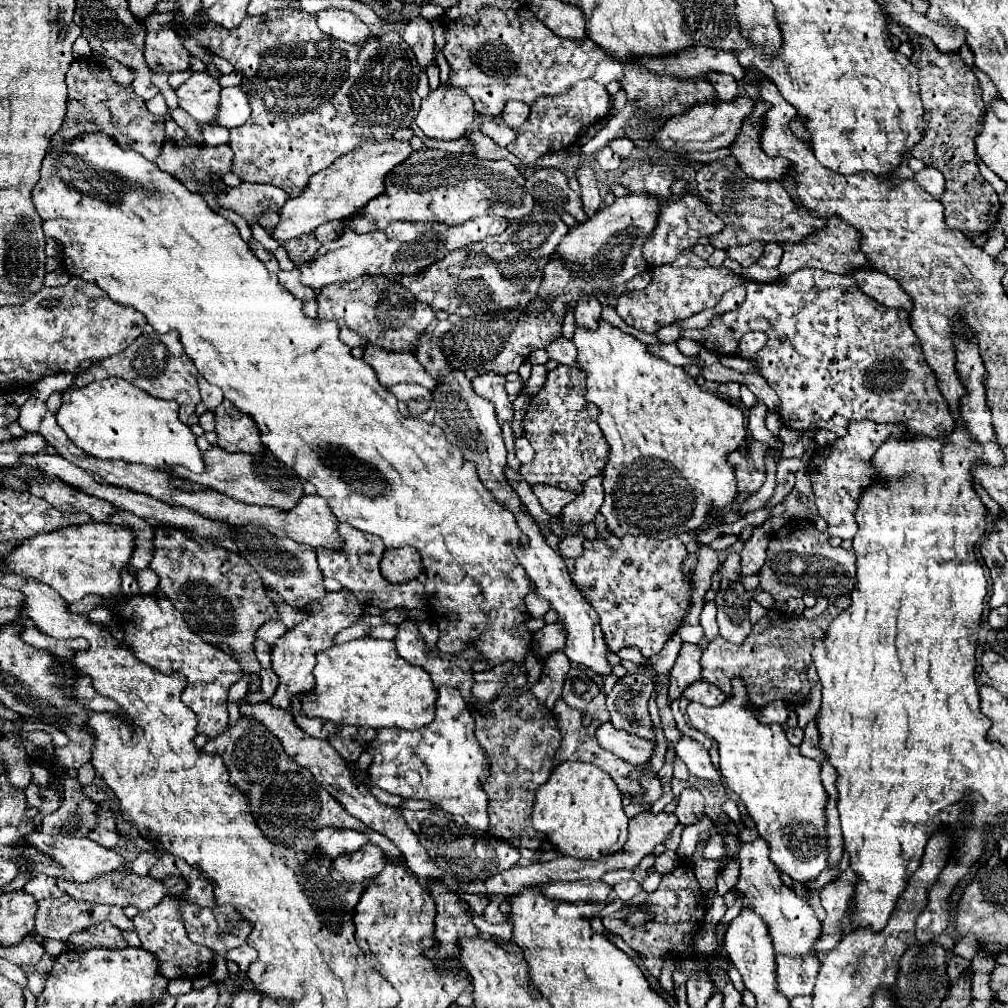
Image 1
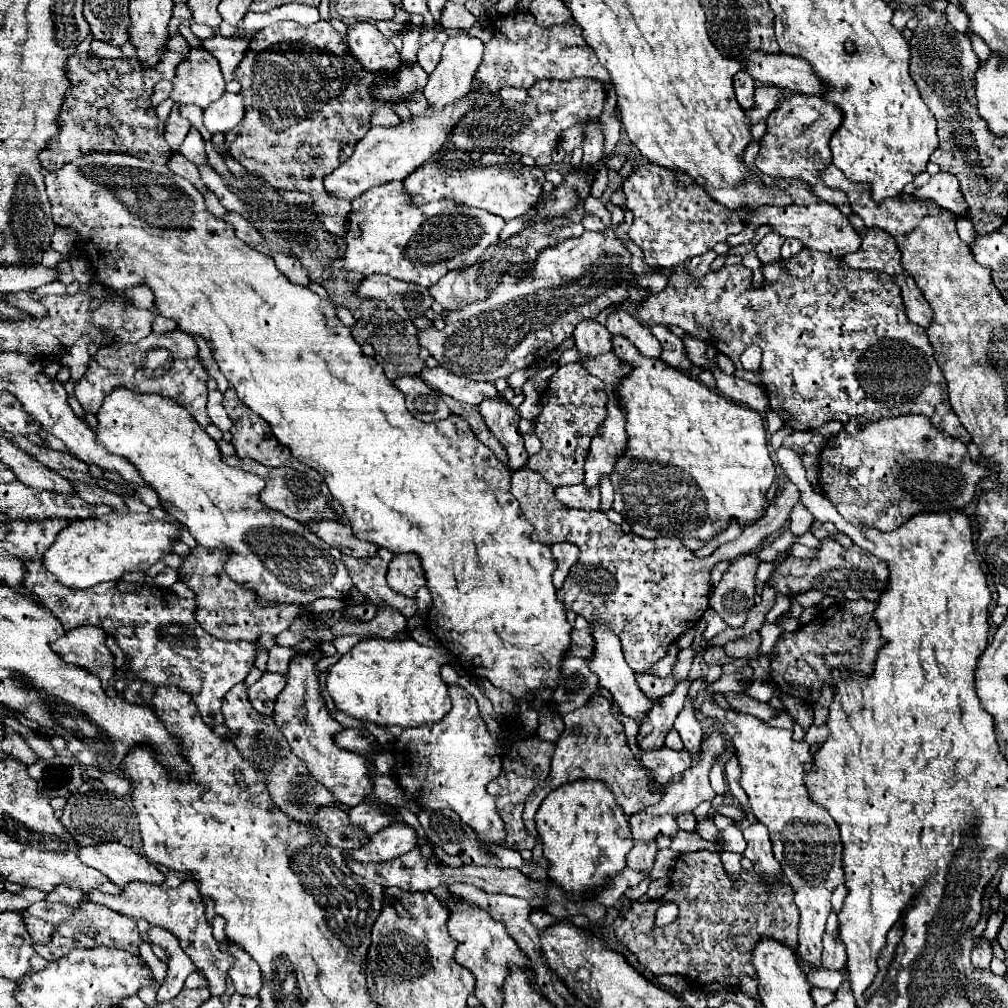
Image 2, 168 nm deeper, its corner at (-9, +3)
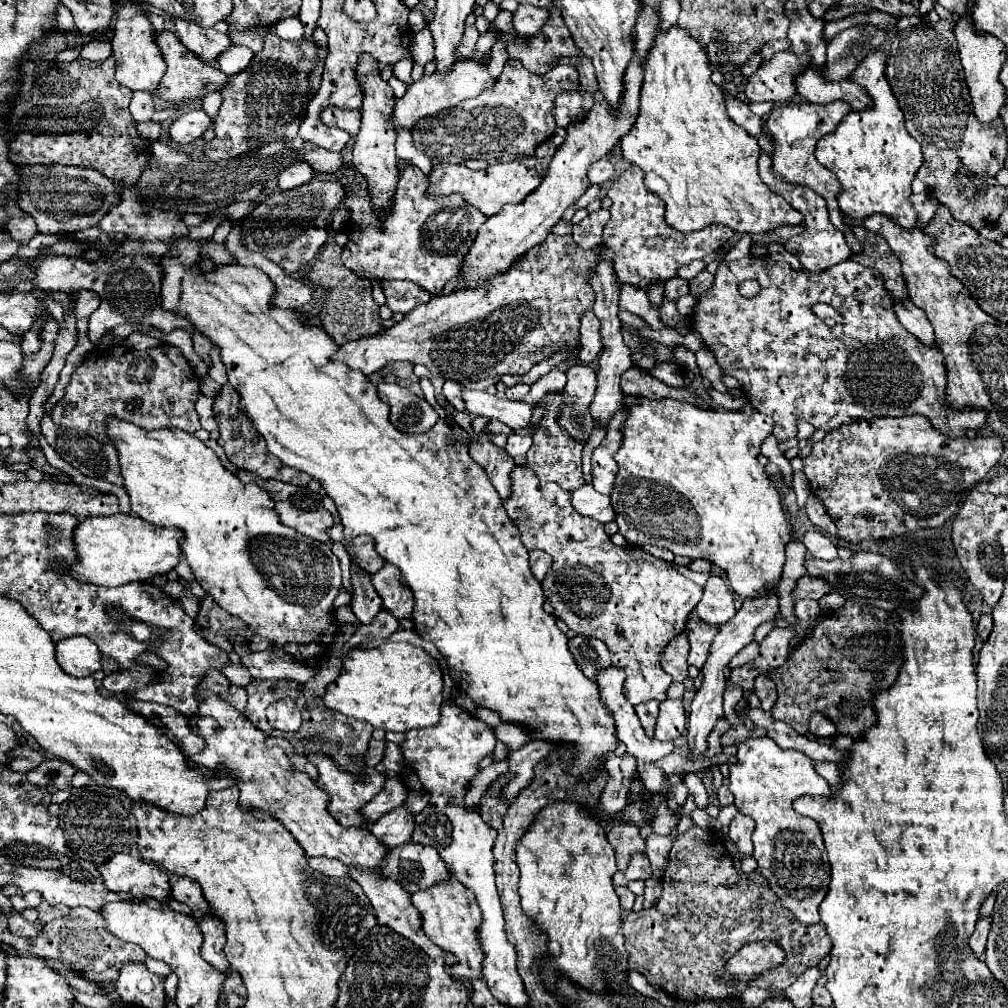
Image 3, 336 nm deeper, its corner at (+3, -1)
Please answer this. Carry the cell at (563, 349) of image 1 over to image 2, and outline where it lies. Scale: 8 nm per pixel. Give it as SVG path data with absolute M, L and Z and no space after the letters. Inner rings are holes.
M612 351L594 357L578 357L578 363L584 369L588 369L592 375L600 377L606 387L612 387L624 373L628 373L628 367L622 367Z

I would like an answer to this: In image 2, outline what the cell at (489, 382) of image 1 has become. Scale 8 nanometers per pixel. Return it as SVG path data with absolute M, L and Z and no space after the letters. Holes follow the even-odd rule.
M488 397L478 405L480 415L484 417L488 429L494 433L494 437L506 447L510 455L510 469L524 467L528 455L522 443L522 433L518 429L518 409L506 401L504 397Z

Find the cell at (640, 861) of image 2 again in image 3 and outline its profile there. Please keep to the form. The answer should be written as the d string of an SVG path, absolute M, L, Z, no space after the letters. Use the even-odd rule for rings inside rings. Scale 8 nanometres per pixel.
M630 823L614 825L614 827L608 831L606 837L608 837L610 845L612 845L614 851L616 851L618 871L624 871L624 869L628 867L628 861L630 861L630 855L632 855L632 853L644 851L644 847L646 847L646 841L640 837L638 827L636 827L636 825L630 825Z

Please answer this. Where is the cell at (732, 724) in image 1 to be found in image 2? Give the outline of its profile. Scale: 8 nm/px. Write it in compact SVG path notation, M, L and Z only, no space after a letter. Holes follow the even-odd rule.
M704 701L700 713L712 719L730 737L742 777L740 785L750 797L750 807L754 817L768 827L770 841L774 845L774 857L782 863L784 875L794 889L794 901L800 909L800 929L798 929L798 963L811 966L807 980L811 987L836 991L844 975L840 971L825 969L821 964L822 935L826 919L832 911L830 895L834 887L844 883L842 871L842 841L836 821L830 817L828 809L814 803L808 787L804 783L802 765L812 761L810 745L806 741L794 741L792 731L776 729L764 721L744 715L732 709L722 709L714 701Z

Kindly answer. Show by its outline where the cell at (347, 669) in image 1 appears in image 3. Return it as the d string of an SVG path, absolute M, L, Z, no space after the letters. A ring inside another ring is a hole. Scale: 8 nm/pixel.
M384 641L372 649L352 649L344 657L344 671L328 685L324 705L348 717L364 719L376 729L410 731L432 727L440 721L442 669L424 649L410 643Z

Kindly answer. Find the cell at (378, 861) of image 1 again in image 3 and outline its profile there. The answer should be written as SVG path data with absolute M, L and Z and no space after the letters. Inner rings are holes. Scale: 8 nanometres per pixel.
M398 807L382 815L376 823L372 823L370 831L388 845L388 849L394 849L396 845L404 845L410 841L414 831L414 815L408 807Z

